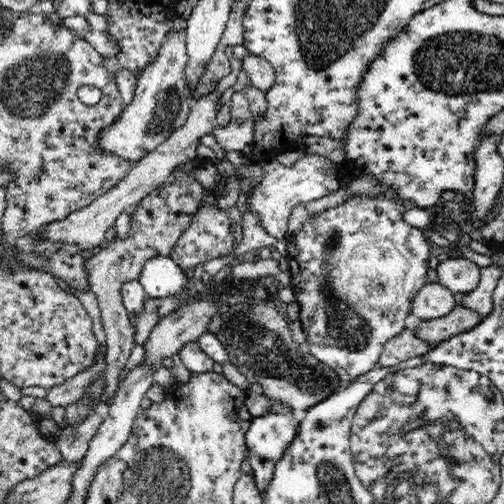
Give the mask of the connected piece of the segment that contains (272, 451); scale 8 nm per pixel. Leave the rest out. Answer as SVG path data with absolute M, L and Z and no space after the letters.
M292 409L285 413L268 413L259 417L253 417L252 422L250 422L250 428L246 432L246 447L248 447L247 458L261 498L264 498L264 494L268 490L268 484L270 484L270 480L274 476L276 462L282 458L284 450L290 446L290 442L296 436L298 422L299 413Z

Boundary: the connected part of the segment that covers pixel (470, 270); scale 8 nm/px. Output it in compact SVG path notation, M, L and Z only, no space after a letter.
M442 257L436 268L437 282L453 293L472 292L480 280L480 267L464 257Z

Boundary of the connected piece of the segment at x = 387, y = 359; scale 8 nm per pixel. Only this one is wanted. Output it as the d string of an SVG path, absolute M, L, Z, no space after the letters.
M405 328L393 339L384 344L384 349L378 361L378 368L385 368L386 371L393 370L397 364L424 357L434 346L430 346L426 340L418 338L414 330Z

